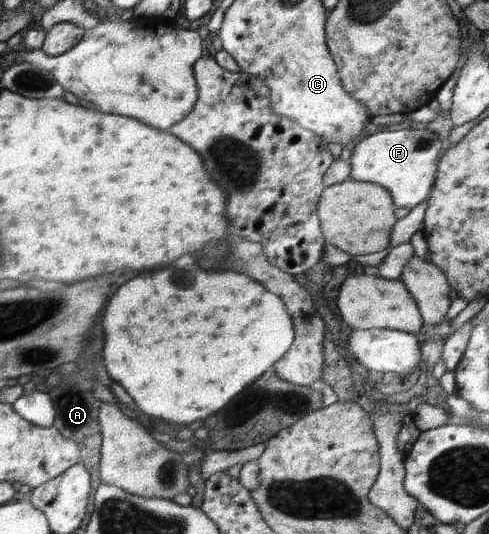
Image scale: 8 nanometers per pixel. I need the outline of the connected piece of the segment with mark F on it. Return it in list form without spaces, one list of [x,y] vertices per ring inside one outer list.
[[[383,127],[380,131],[365,135],[365,138],[356,142],[349,159],[349,179],[380,184],[388,189],[397,208],[412,209],[427,199],[432,191],[440,151],[442,141],[433,130],[406,128],[392,131],[391,127]]]

